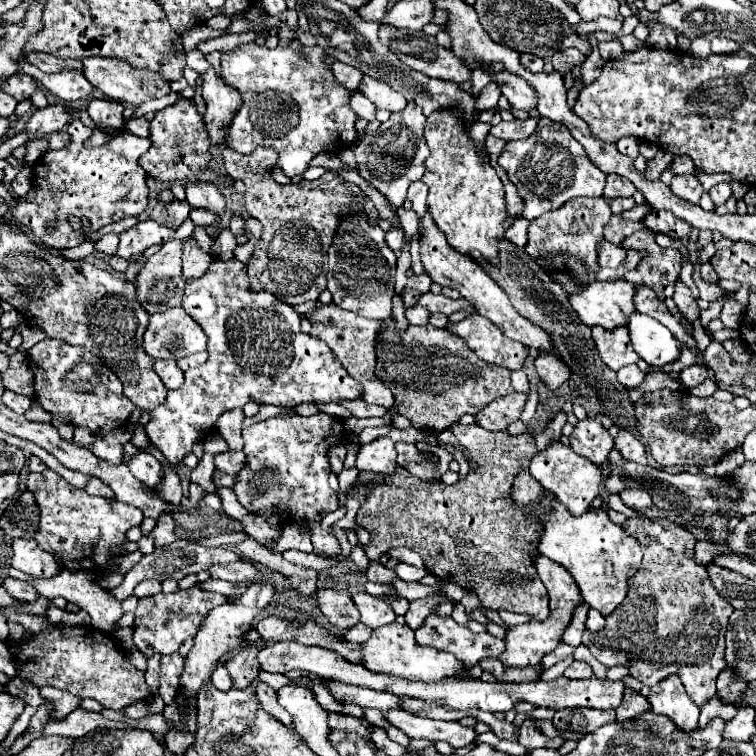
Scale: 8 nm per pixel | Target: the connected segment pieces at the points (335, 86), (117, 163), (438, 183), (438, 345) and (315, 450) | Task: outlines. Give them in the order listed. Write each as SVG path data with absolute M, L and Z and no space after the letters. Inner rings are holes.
M283 23L278 28L279 43L277 48L269 49L265 46L255 46L255 42L237 46L235 50L229 50L223 56L221 62L221 78L227 80L229 86L237 88L237 92L243 98L243 108L239 108L231 130L227 138L227 146L233 148L239 154L251 154L257 146L271 146L279 152L279 166L285 170L289 178L301 176L307 168L309 162L319 154L319 152L341 152L351 146L351 142L357 138L355 122L357 114L353 112L349 104L349 96L353 94L349 88L341 86L331 68L325 64L327 54L319 46L313 48L303 48L303 52L297 52L289 46L295 38L293 31Z
M73 120L68 124L67 132L69 144L61 150L45 152L39 162L35 162L31 178L33 188L23 198L17 198L17 204L11 210L13 220L29 228L29 232L47 248L73 248L89 240L89 234L97 232L105 224L113 224L125 216L139 216L149 202L147 174L137 164L139 156L151 146L149 138L123 132L99 148L85 148L83 142L92 135L92 129L83 126L81 120ZM71 216L87 218L91 224L89 232L83 228L79 232L73 230L69 224ZM49 220L57 222L53 234L45 230L45 222Z
M441 110L441 112L433 112L427 116L427 124L425 124L425 140L427 146L431 150L431 156L425 160L425 176L423 182L429 186L429 212L437 224L437 228L445 234L445 238L449 240L449 244L459 250L461 254L467 254L469 250L479 250L484 258L487 258L492 264L499 264L499 242L503 240L503 222L507 220L507 212L505 212L505 192L503 192L503 182L499 180L495 168L489 162L489 154L483 146L483 154L477 152L477 144L473 144L473 140L467 134L465 122L461 120L461 116L457 116L457 112L449 112L449 110Z
M431 324L409 326L405 332L397 332L395 328L385 328L385 332L381 332L377 340L375 372L377 372L377 378L387 388L391 388L399 414L409 418L415 428L445 430L447 426L455 424L463 414L477 414L499 396L515 392L515 388L511 386L511 370L477 358L477 354L473 354L471 348L457 334L449 332L447 328L443 330L433 328Z
M326 413L311 418L279 414L245 428L243 452L247 454L247 464L235 482L239 502L249 512L279 514L285 522L297 522L309 528L317 516L339 508L337 494L327 482L331 470L327 450L333 444L343 444L345 434L343 422Z

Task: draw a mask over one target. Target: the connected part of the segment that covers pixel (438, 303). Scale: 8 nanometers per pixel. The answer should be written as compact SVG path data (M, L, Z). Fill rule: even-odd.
M431 292L423 294L423 296L419 298L419 304L425 306L427 310L431 310L431 312L443 312L443 314L447 314L447 316L453 314L453 312L467 312L467 314L475 314L475 312L477 312L465 298L451 300L451 298L445 298L443 294L435 296L435 294L431 294Z

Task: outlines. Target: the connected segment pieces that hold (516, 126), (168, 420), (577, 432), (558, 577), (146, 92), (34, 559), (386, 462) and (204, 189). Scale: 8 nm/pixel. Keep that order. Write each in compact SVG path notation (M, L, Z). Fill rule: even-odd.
M527 118L527 120L513 120L513 122L499 122L495 126L491 126L489 134L501 140L523 140L529 138L535 132L535 124L539 122L539 118Z
M231 258L227 262L213 260L205 276L197 280L187 280L181 306L207 334L209 360L203 366L185 372L183 386L167 394L165 404L151 412L149 424L145 426L149 440L163 452L163 456L173 466L177 466L183 456L191 452L191 446L199 442L201 436L209 432L209 428L213 428L223 412L235 406L257 402L291 408L301 402L341 402L361 398L361 384L347 374L347 370L341 366L341 362L337 360L333 350L327 348L325 342L301 332L301 318L289 304L279 302L273 294L265 290L253 292L249 288L247 268L237 258Z
M585 418L575 424L573 434L569 436L569 444L579 456L585 456L593 464L601 464L607 460L609 450L613 448L613 438L599 420Z
M535 556L535 568L537 568L537 574L541 576L541 582L545 584L547 592L549 592L549 608L551 608L551 614L547 620L543 622L537 622L535 626L511 626L507 630L507 638L505 638L505 652L499 656L499 660L503 662L503 666L517 666L517 668L523 668L523 666L537 666L541 662L541 658L549 652L553 652L565 632L565 628L569 626L571 622L571 614L573 614L573 608L581 602L581 592L577 590L577 584L575 580L569 576L569 572L565 572L565 566L549 560L547 556Z
M91 56L89 60L81 60L81 62L83 62L83 76L97 90L101 90L107 98L125 102L127 106L137 108L147 98L169 94L169 84L165 80L161 80L161 76L157 76L155 72L149 72L147 68L131 68L131 64L125 64L123 60L109 60L109 58L99 58L99 56L97 58Z
M13 540L11 566L33 578L49 578L59 572L55 558L41 550L35 540Z
M381 436L369 444L363 444L357 454L355 468L359 472L391 474L397 472L397 452L389 436Z
M203 180L187 182L185 194L187 194L187 200L189 200L189 204L191 204L193 208L207 208L207 210L215 212L217 216L223 214L225 198L221 196L221 192L217 190L215 184L203 182Z

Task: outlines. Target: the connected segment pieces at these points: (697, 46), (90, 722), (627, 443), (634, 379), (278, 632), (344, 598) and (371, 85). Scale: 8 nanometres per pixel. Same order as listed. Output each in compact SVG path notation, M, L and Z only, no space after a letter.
M697 38L697 40L693 40L689 52L691 52L693 56L697 56L697 58L707 58L707 56L711 54L709 40L705 40L705 38Z
M77 708L75 712L71 712L65 720L59 720L59 722L47 722L45 724L45 730L43 734L61 734L61 736L67 736L67 738L79 738L83 736L85 732L89 730L95 730L96 728L103 728L103 726L115 726L115 722L111 720L105 720L101 714L97 712L87 712L83 708Z
M619 430L619 436L615 438L615 448L621 452L625 460L647 464L647 450L631 432Z
M629 364L629 366L621 368L621 370L617 370L617 380L619 380L625 388L635 388L635 386L639 386L639 384L643 382L643 378L645 378L645 374L637 368L637 364Z
M267 616L257 624L257 632L259 632L261 640L265 640L265 642L281 640L287 630L289 630L289 622L285 618L277 618L277 616Z
M319 588L317 604L321 612L329 618L329 624L341 632L349 630L359 622L359 612L349 594L343 588Z
M365 76L361 86L359 86L359 92L363 96L367 96L377 108L385 108L389 112L399 112L407 106L407 100L395 92L387 82L383 80L375 80L371 76Z

